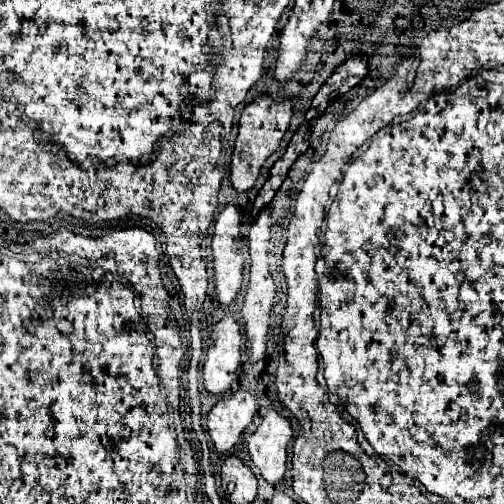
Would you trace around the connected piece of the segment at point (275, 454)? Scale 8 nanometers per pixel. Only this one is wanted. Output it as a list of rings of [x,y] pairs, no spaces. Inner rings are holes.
[[[271,410],[259,428],[245,441],[253,464],[269,484],[277,484],[287,468],[287,444],[293,438],[291,424],[285,416]]]

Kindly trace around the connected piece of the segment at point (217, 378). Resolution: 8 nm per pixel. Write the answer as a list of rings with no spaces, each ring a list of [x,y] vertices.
[[[225,314],[213,328],[203,364],[203,386],[209,394],[223,394],[229,390],[241,362],[241,344],[243,334],[237,320]]]

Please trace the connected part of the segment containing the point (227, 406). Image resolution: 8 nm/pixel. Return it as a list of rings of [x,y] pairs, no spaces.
[[[239,390],[211,408],[207,416],[207,430],[217,452],[227,452],[239,442],[239,436],[253,420],[255,408],[257,398],[247,390]]]

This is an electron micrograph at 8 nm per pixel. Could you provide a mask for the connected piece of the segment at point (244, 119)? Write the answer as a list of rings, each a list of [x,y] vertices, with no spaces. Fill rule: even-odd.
[[[263,96],[263,98],[257,98],[253,104],[245,106],[239,122],[239,136],[235,140],[235,150],[231,154],[231,164],[229,164],[229,170],[231,170],[229,182],[237,192],[247,192],[253,188],[265,160],[279,148],[281,138],[289,128],[291,116],[293,116],[293,110],[289,100],[281,100],[277,104],[273,98]]]

